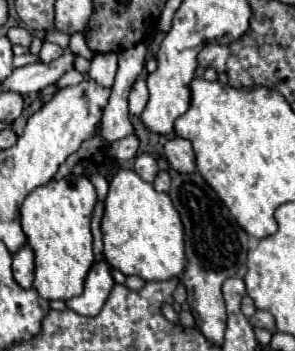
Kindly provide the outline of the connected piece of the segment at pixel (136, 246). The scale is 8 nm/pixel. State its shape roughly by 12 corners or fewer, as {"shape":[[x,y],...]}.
{"shape":[[135,171],[109,183],[101,233],[113,269],[145,281],[185,273],[169,195]]}

